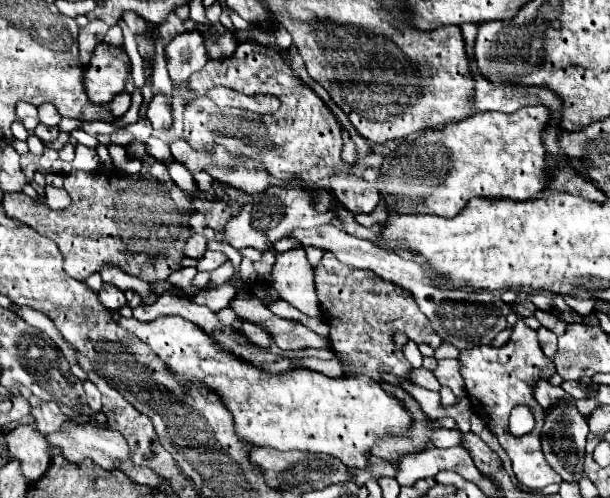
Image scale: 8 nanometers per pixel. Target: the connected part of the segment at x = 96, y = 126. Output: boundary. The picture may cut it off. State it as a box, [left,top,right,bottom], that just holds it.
[81,121,119,135]

